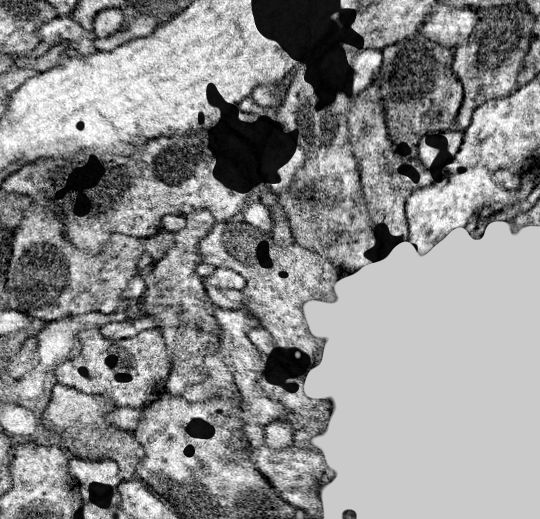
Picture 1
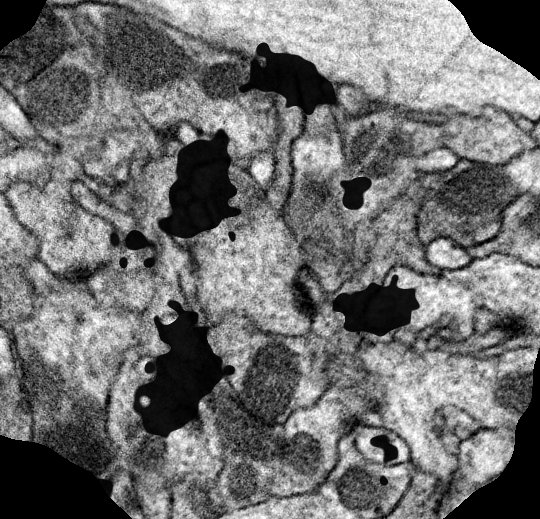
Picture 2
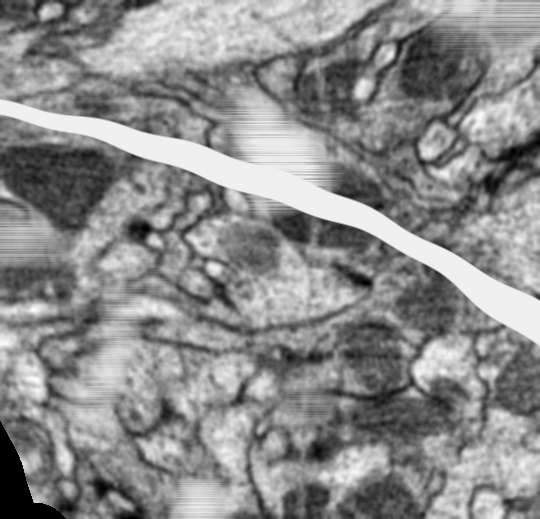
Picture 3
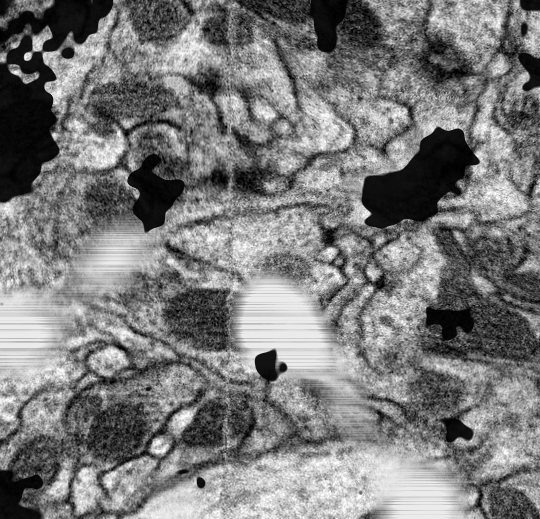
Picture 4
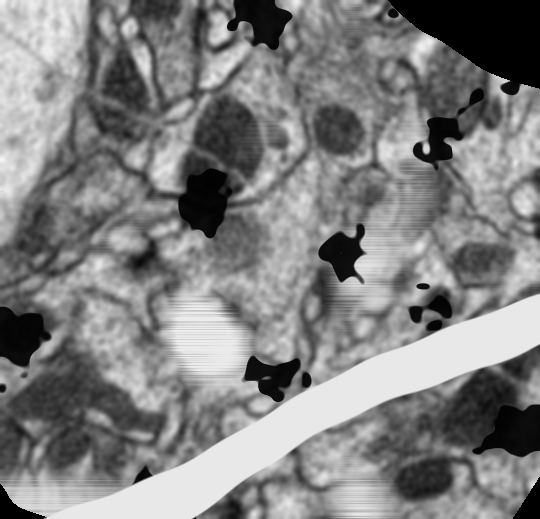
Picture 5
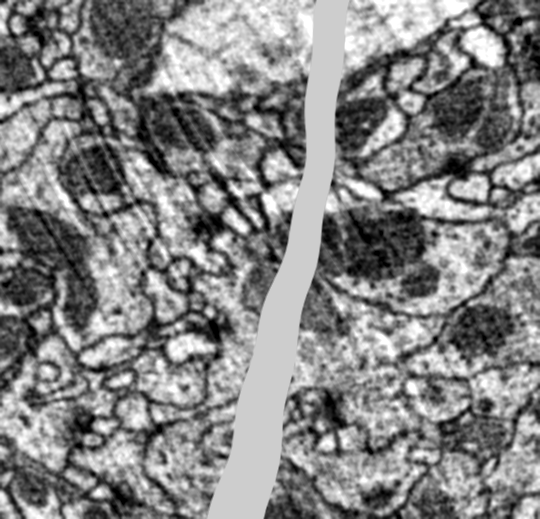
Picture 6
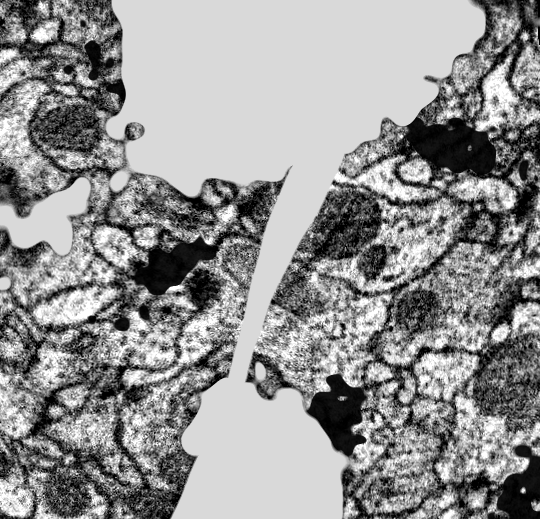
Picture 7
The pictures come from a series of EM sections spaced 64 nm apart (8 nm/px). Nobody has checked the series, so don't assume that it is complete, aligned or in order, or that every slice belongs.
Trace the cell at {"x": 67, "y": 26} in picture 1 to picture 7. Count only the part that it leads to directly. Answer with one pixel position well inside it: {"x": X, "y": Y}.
{"x": 45, "y": 33}

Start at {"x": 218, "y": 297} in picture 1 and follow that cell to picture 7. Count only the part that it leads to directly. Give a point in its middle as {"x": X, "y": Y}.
{"x": 113, "y": 241}

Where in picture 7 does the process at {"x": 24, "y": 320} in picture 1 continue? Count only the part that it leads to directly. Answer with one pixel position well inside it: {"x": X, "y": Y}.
{"x": 75, "y": 307}

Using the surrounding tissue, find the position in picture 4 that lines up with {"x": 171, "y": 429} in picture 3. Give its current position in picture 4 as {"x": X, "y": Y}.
{"x": 379, "y": 135}

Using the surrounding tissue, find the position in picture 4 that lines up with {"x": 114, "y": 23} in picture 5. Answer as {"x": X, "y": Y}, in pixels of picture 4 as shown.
{"x": 159, "y": 465}

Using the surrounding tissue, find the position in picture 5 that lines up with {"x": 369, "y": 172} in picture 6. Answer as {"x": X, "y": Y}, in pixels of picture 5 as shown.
{"x": 167, "y": 93}

